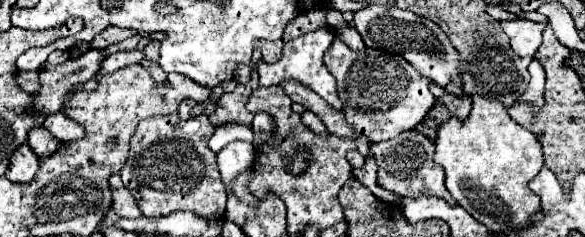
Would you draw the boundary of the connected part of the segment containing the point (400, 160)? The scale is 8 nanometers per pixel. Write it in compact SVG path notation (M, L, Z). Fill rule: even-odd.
M408 130L398 134L396 138L384 140L384 142L376 142L370 146L370 154L376 158L378 162L378 186L400 196L400 198L420 198L420 196L436 196L446 200L450 206L456 206L456 202L452 202L450 192L444 186L444 168L440 168L434 162L434 142L428 140L424 134L420 134L418 130Z

